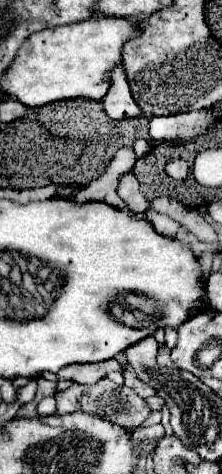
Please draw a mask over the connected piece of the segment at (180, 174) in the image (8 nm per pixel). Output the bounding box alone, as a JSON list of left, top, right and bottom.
[165,159,189,179]

